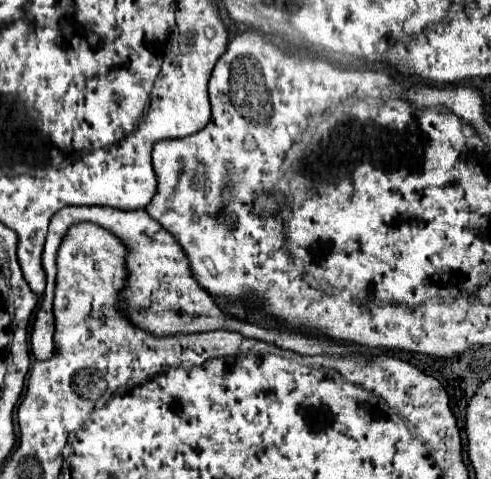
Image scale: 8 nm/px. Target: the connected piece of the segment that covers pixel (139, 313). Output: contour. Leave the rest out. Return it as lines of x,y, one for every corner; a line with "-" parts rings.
65,206
61,208
47,230
47,240
43,248
43,270
47,276
47,288
43,292
39,310
35,314
33,322
33,332
31,332
31,350
37,360
45,360
53,356
53,290
55,290
55,254
57,248
69,230
71,224
77,222
95,222
111,232
115,232
127,246
129,246
129,256
127,256
127,268
129,268
129,284
123,292
123,306
129,318
141,328
149,328
153,334
175,334
175,332
201,332
201,330
233,330
243,334
245,338
257,338
269,344
275,344
279,348
293,350
297,354
327,354
327,356
357,356
359,352
353,350
351,346
331,342
331,340
321,340
315,336
305,336
297,332
287,332
287,330
267,330
261,326
255,326
251,322
239,320
231,316
229,312
223,312
213,298
203,290
203,286
193,278
193,272
189,268
189,260
183,252
183,248
177,244
177,240
157,222
153,220
143,208
141,210
117,210
109,206

